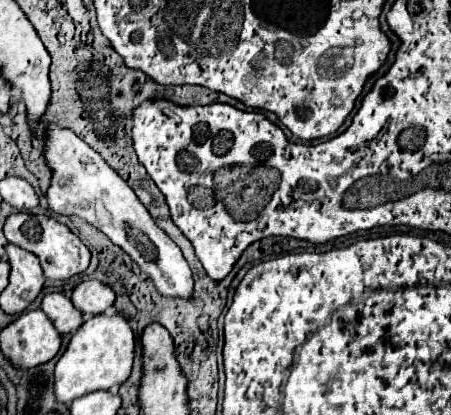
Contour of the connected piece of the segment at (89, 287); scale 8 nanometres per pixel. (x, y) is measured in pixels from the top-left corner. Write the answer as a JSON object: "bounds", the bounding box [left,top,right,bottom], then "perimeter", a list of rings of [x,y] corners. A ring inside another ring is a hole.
{"bounds":[72,280,114,316],"perimeter":[[[84,280],[72,292],[72,302],[80,312],[84,312],[84,316],[106,312],[114,304],[114,300],[114,290],[100,280]]]}

